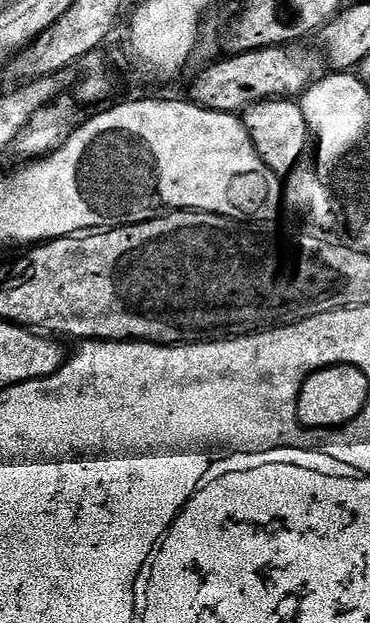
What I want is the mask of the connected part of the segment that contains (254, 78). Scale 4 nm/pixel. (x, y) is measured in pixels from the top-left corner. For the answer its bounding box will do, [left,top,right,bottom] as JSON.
[187,48,327,114]

